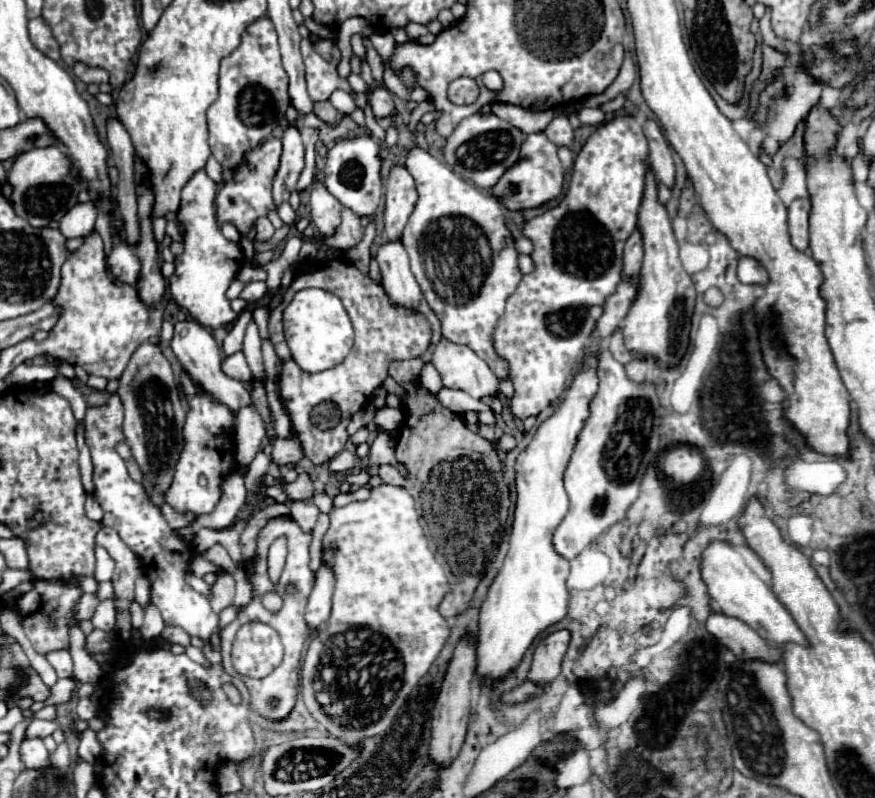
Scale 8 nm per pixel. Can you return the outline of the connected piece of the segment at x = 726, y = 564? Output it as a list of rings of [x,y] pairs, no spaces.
[[[719,540],[711,542],[709,548],[703,552],[701,574],[709,588],[709,596],[713,598],[713,604],[717,606],[719,612],[743,620],[747,626],[757,630],[761,638],[771,640],[779,646],[785,646],[789,642],[795,642],[801,646],[809,644],[805,634],[799,630],[797,622],[789,614],[789,610],[775,596],[775,592],[767,584],[763,584],[757,578],[757,574],[753,574],[753,570],[745,564],[743,556],[731,544],[719,542]]]

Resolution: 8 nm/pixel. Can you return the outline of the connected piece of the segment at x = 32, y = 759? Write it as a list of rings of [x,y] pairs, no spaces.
[[[41,738],[23,740],[23,744],[21,744],[21,762],[23,762],[25,768],[31,768],[31,770],[39,770],[39,768],[49,766],[49,752],[47,752]]]

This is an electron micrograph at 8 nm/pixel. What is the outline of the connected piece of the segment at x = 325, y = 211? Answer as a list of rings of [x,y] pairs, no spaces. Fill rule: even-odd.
[[[313,180],[311,222],[317,228],[319,240],[325,240],[335,234],[335,230],[341,224],[341,210],[343,206],[339,204],[339,200],[335,200],[319,180]]]

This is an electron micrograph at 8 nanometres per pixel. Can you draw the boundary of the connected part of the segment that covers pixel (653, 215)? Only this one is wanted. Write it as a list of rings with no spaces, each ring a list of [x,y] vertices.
[[[647,170],[643,204],[639,208],[637,220],[639,232],[643,232],[643,248],[645,258],[639,272],[639,296],[635,296],[635,304],[631,304],[627,320],[623,320],[623,336],[625,346],[641,358],[657,358],[663,366],[671,366],[679,362],[689,344],[691,330],[691,314],[695,306],[695,288],[691,276],[683,270],[679,260],[679,246],[673,236],[671,218],[665,204],[659,202],[657,196],[657,180],[653,170]]]

